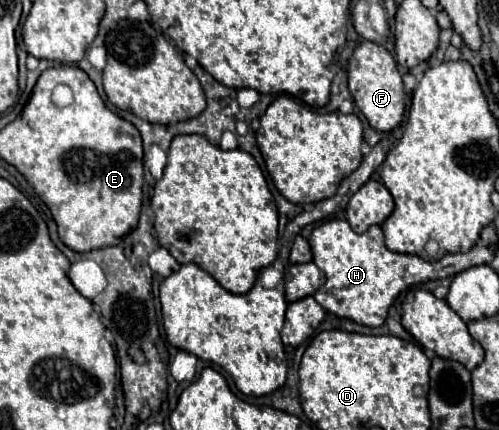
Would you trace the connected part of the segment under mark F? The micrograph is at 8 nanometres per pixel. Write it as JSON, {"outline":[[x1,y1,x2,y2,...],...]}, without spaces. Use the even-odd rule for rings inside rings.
{"outline":[[364,41,356,47,348,65,348,87,354,97,354,103,358,105,362,115,368,119,372,129,380,133,390,133,402,123,406,113,402,75,396,67,394,57,382,45]]}

